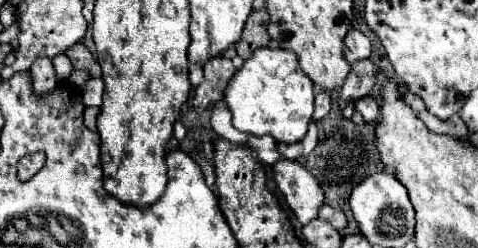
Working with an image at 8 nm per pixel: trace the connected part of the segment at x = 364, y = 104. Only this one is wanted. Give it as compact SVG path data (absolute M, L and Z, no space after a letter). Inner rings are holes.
M362 97L362 99L358 99L356 101L356 111L358 113L362 113L362 117L364 117L364 121L368 121L368 123L372 123L372 121L376 121L376 117L378 117L378 111L380 111L380 105L378 105L378 101L374 99L374 97Z

